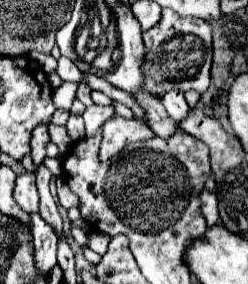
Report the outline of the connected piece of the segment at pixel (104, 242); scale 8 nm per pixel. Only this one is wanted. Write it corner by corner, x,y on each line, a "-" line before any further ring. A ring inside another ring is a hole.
93,231
93,233
91,233
91,239
89,239
89,243
87,243
87,245
89,245
93,251
97,251
99,255
105,255
109,241
111,241
111,237
109,237
109,235
99,233
99,231

